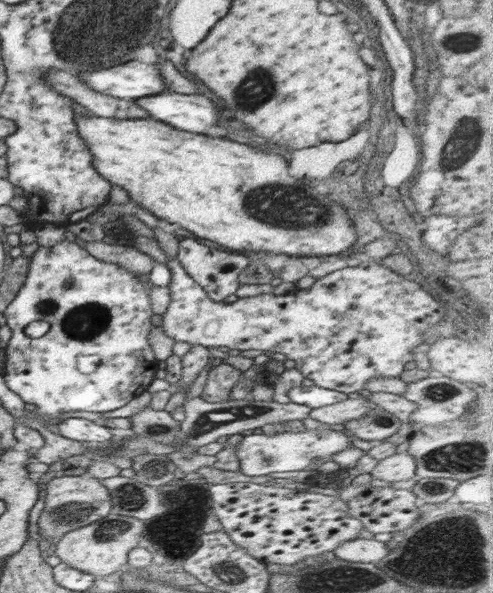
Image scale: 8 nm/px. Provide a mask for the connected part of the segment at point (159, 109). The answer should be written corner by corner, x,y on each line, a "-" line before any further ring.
171,91
134,100
137,106
154,119
181,131
203,134
205,128
217,124
213,102
199,94
179,94

